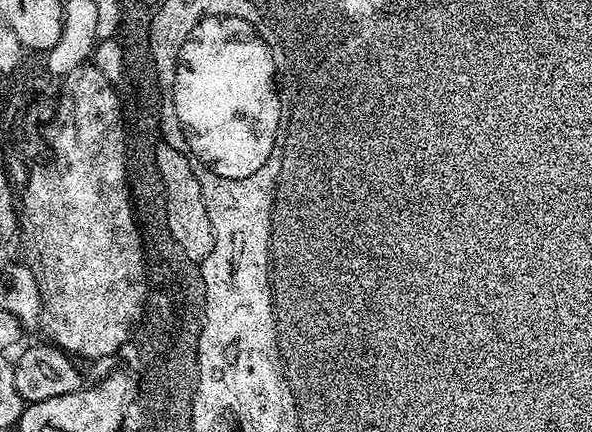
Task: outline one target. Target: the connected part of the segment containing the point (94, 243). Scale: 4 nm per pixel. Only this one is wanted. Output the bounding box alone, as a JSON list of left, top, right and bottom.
[19,77,170,359]

